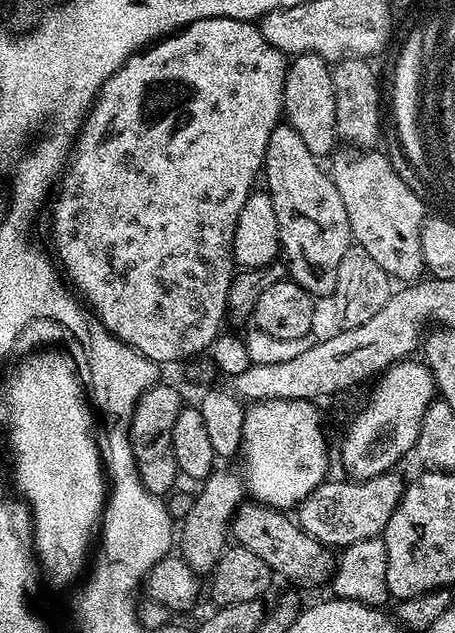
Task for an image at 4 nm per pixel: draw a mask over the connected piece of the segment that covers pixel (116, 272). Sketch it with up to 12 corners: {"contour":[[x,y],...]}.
{"contour":[[259,24],[100,88],[50,201],[106,331],[187,362],[282,121]]}

